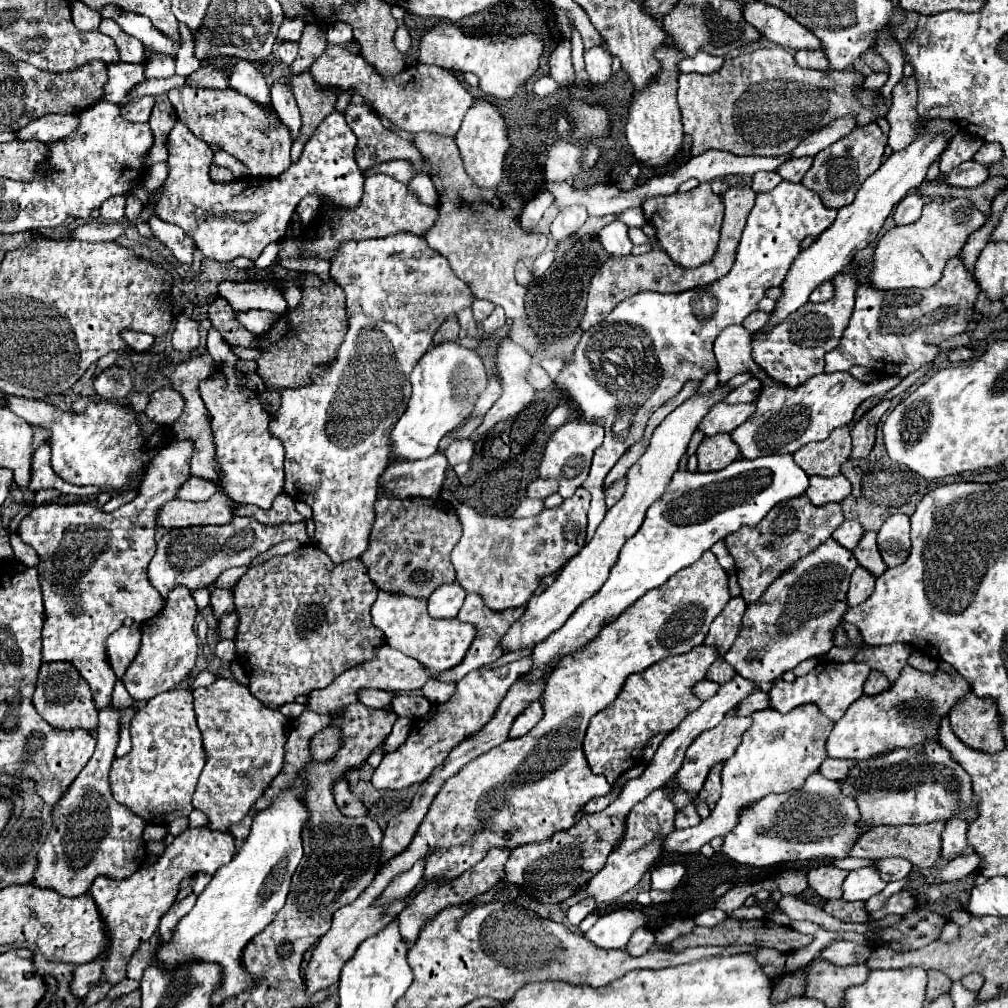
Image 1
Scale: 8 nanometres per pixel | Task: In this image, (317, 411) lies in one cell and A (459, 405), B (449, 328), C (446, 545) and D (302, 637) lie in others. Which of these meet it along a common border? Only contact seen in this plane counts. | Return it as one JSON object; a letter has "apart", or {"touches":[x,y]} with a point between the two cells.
{"A":{"touches":[407,403]},"B":{"touches":[440,325]},"C":{"touches":[371,527]},"D":{"touches":[330,557]}}

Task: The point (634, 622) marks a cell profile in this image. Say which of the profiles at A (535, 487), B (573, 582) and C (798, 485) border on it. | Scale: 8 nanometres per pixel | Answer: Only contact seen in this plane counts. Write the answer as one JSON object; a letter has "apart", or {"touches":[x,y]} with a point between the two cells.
{"A":"apart","B":"apart","C":{"touches":[662,584]}}

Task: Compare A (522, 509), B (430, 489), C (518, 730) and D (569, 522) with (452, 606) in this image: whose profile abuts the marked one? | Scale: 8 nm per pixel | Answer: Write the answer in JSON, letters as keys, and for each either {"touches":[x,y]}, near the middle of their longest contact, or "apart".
{"A":"apart","B":"apart","C":"apart","D":{"touches":[461,587]}}

